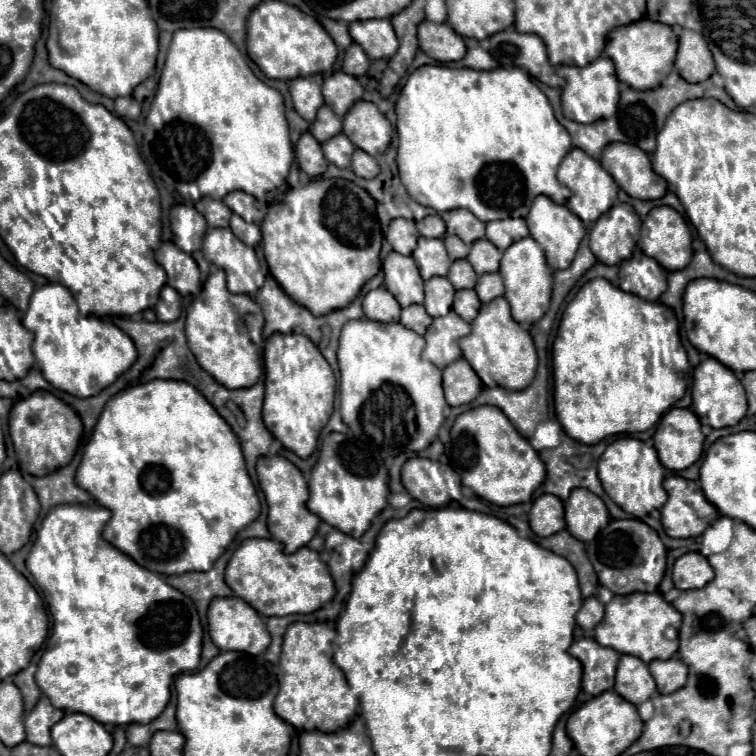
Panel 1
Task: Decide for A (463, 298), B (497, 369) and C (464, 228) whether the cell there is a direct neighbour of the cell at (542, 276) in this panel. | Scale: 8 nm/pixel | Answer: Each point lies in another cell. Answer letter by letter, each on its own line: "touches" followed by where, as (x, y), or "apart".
A: apart
B: touches (515, 320)
C: apart

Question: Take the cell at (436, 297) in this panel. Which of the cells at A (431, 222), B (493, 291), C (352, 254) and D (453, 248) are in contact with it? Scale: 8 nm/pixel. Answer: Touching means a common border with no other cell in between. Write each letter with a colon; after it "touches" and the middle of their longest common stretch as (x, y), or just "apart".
A: apart
B: apart
C: apart
D: apart

